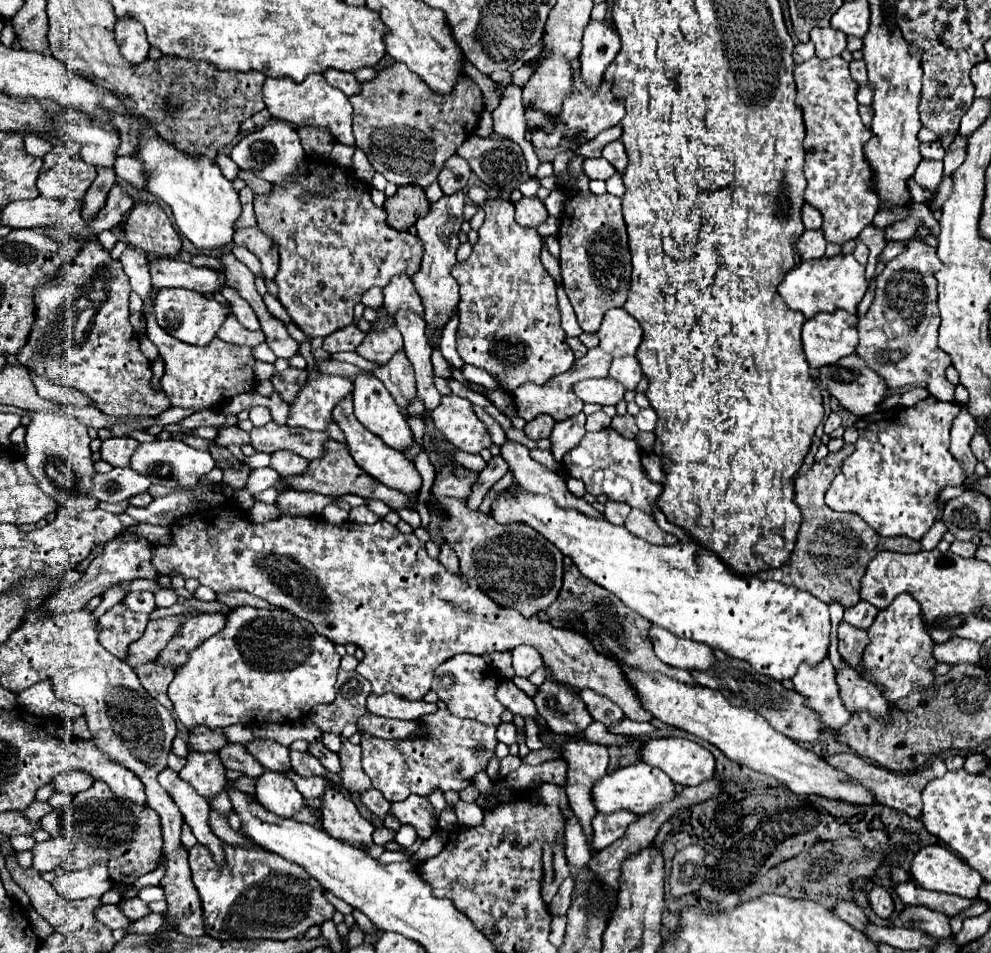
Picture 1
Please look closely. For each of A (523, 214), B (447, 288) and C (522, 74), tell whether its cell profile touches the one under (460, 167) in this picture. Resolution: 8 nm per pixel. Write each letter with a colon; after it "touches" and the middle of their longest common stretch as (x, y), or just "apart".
A: apart
B: touches (453, 193)
C: apart

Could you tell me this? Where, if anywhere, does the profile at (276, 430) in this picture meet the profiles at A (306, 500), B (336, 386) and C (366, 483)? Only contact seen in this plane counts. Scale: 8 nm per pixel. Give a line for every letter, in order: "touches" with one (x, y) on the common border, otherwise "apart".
A: apart
B: touches (304, 427)
C: touches (323, 451)

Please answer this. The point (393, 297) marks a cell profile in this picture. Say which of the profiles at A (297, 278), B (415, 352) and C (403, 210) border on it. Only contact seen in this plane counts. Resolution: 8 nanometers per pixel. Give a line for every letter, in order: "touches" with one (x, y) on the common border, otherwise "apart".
A: touches (396, 275)
B: touches (407, 308)
C: apart

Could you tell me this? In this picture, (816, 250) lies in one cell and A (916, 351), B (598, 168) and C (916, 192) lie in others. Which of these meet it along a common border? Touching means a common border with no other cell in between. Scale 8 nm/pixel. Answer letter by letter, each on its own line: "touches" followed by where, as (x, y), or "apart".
A: apart
B: apart
C: apart

